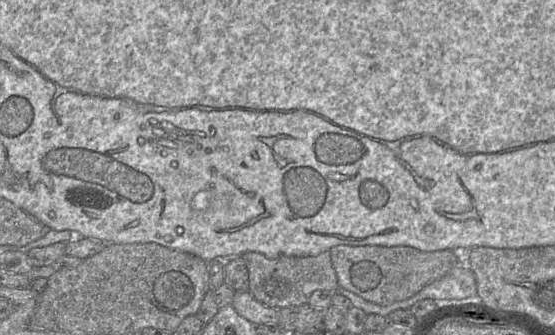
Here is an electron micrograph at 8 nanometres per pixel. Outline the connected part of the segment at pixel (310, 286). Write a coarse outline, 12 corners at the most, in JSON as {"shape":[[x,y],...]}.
{"shape":[[329,251],[268,259],[241,256],[249,293],[264,306],[308,304],[336,292]]}

